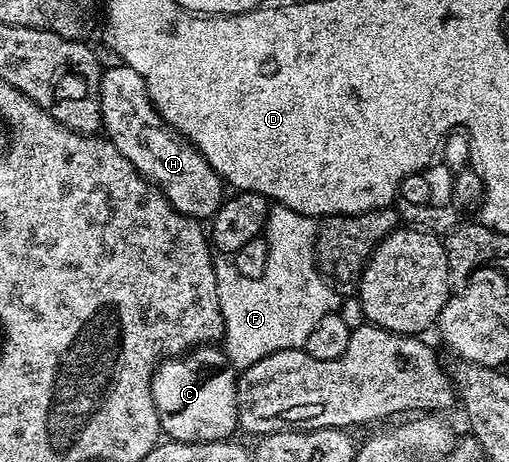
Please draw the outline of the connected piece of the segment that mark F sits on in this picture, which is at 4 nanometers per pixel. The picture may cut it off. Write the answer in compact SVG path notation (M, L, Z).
M275 204L268 211L267 225L263 227L262 236L269 246L265 274L261 274L261 278L239 280L235 284L220 282L217 286L223 315L221 347L237 370L253 366L274 352L302 349L313 326L338 309L335 308L339 304L339 296L334 292L336 289L323 281L315 265L316 231L316 217L289 210L289 206L284 204Z

